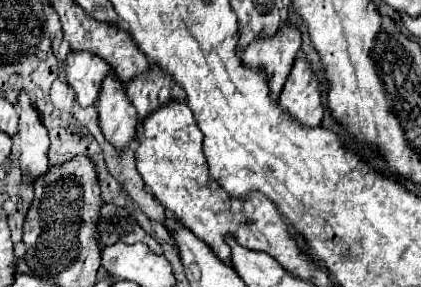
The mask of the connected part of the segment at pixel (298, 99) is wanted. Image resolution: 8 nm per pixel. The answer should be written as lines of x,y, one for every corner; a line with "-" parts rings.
305,55
295,57
291,73
279,95
279,103
303,125
317,127
321,123
321,79
311,69
311,63

